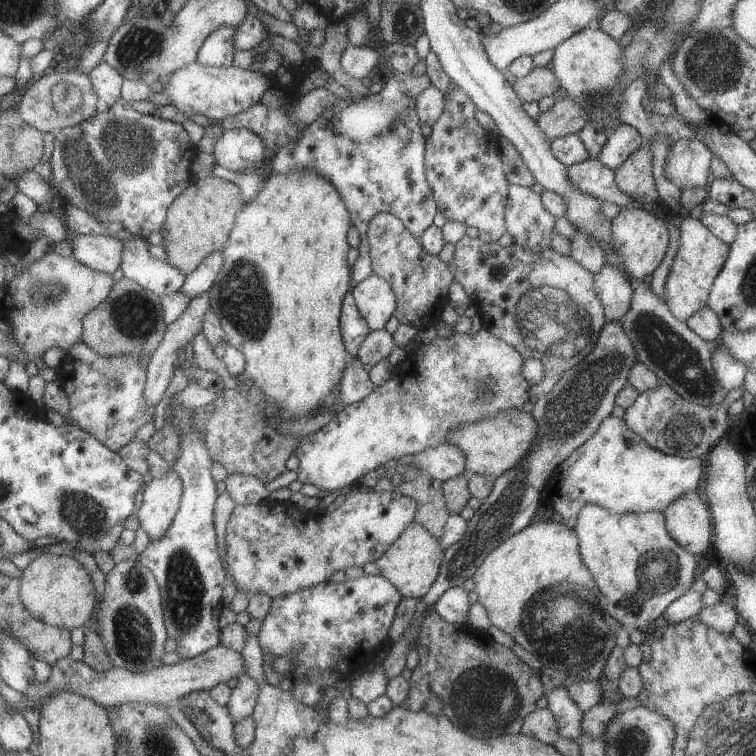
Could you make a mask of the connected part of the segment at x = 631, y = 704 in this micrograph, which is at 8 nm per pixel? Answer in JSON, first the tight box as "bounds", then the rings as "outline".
{"bounds":[580,698,639,738],"outline":[[[636,698],[621,699],[616,703],[599,702],[585,711],[580,724],[582,734],[590,737],[603,738],[606,726],[614,718],[615,712],[623,712],[639,706]]]}

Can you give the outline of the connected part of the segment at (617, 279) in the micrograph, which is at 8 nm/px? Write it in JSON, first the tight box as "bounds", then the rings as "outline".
{"bounds":[593,262,631,322],"outline":[[[607,262],[593,274],[593,293],[603,306],[606,322],[620,322],[629,309],[631,286],[628,277]]]}

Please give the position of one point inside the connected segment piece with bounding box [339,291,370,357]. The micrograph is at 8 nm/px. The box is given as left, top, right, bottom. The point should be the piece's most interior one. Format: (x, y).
(353, 328)

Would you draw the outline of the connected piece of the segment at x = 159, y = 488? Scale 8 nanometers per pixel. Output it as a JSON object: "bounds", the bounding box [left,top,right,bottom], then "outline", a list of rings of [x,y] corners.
{"bounds":[137,470,182,542],"outline":[[[171,470],[144,485],[141,506],[137,510],[140,529],[148,542],[162,539],[177,512],[182,482],[177,473]]]}

